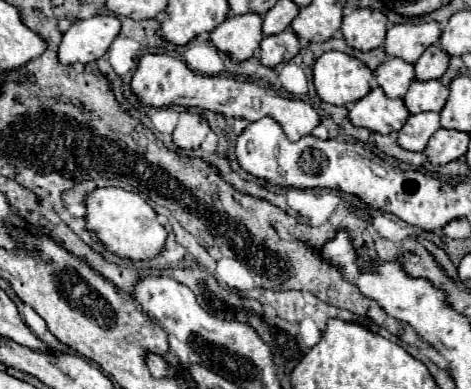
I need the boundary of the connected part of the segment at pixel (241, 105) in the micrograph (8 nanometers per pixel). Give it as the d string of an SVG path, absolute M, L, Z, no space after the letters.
M144 54L138 62L138 68L132 76L132 88L136 96L150 106L194 106L200 110L212 110L224 116L260 120L264 116L274 118L290 140L298 140L304 134L310 134L318 124L318 112L304 100L272 96L262 86L254 82L240 82L228 76L200 76L188 68L186 62L172 54Z

